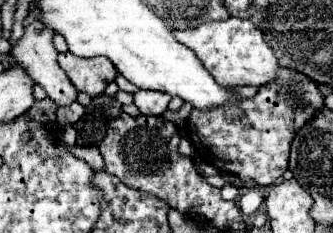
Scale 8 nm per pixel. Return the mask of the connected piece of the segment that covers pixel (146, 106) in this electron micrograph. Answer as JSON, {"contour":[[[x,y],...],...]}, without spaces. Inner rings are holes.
{"contour":[[[138,91],[134,93],[134,105],[144,115],[162,115],[168,109],[170,95],[162,95],[160,91]]]}

